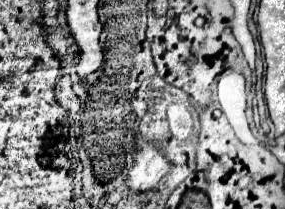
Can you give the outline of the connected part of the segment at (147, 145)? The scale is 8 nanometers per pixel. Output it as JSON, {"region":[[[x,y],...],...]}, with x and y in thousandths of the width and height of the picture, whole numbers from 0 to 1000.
{"region":[[[481,660],[474,689],[474,794],[446,842],[446,880],[481,919],[509,919],[551,890],[551,871],[593,823],[593,785],[544,689],[502,660]]]}

